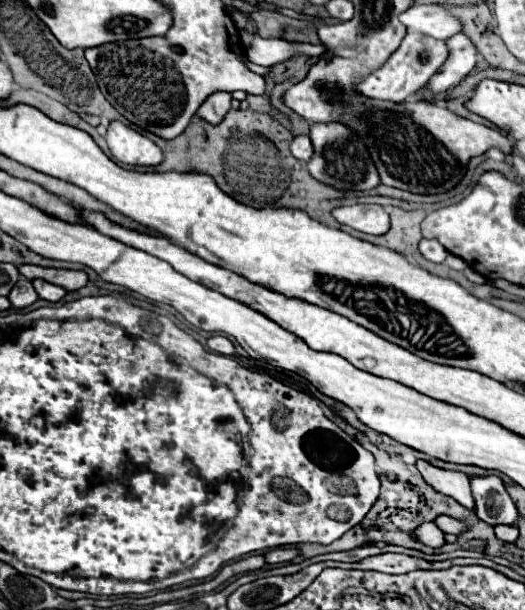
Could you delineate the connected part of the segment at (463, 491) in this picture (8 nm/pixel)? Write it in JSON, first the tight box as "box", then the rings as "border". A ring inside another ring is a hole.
{"box":[416,459,474,509],"border":[[[418,459],[416,467],[418,467],[420,475],[428,481],[428,485],[432,485],[440,493],[444,493],[444,495],[460,501],[464,507],[474,509],[468,475],[464,475],[462,471],[448,471],[448,469],[434,467],[432,463],[428,463],[424,459]]]}

